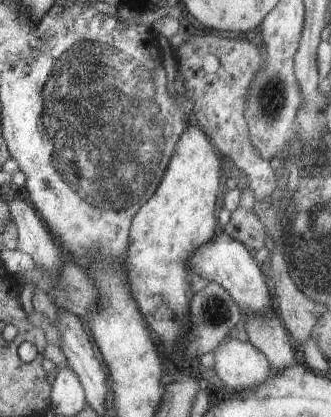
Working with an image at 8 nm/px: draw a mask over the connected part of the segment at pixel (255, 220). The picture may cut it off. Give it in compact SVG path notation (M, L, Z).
M237 207L231 213L231 220L222 229L228 237L254 251L264 247L266 230L266 225L259 215L243 207Z

